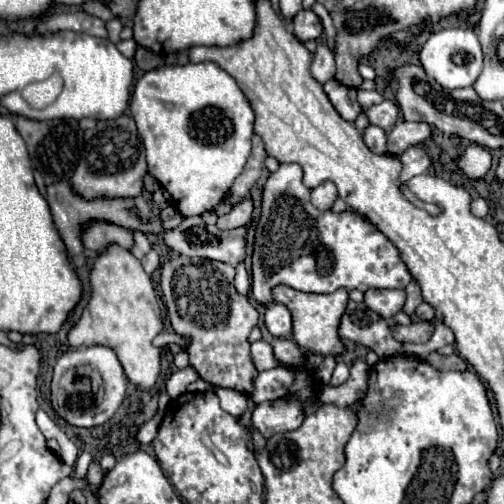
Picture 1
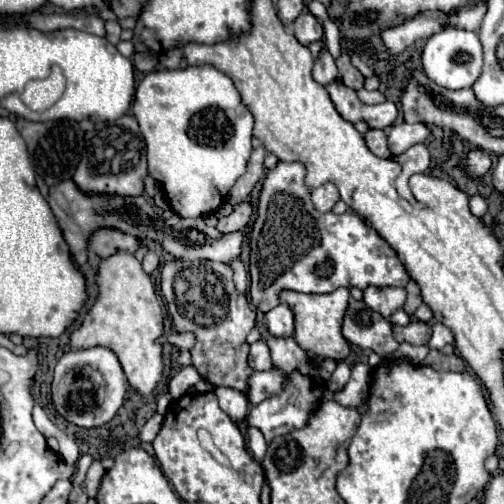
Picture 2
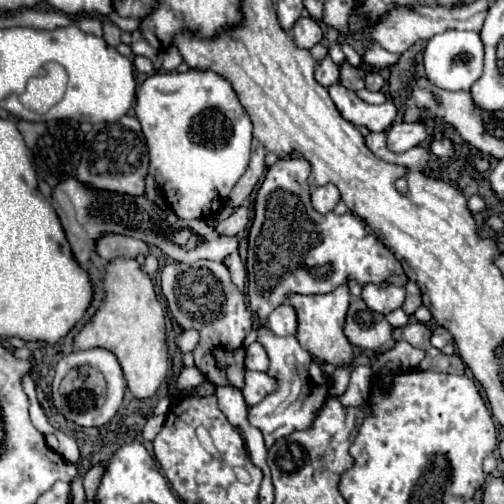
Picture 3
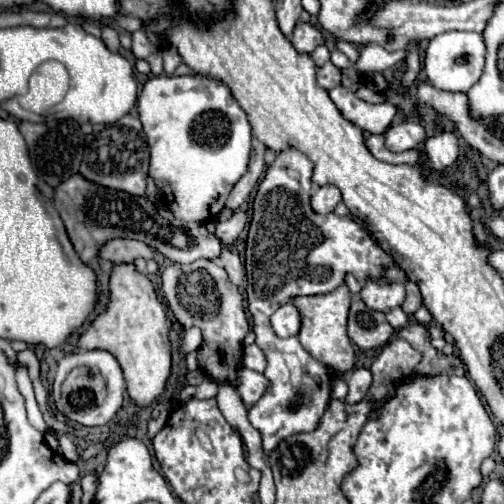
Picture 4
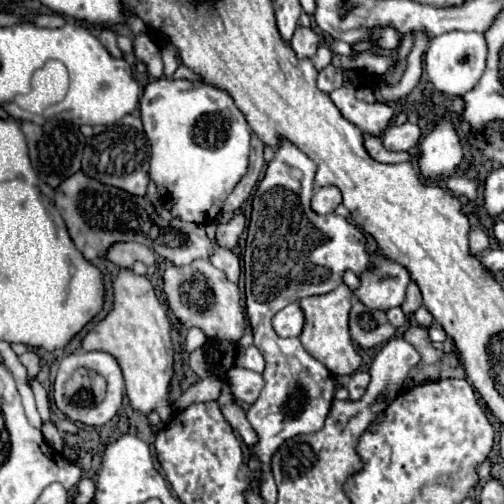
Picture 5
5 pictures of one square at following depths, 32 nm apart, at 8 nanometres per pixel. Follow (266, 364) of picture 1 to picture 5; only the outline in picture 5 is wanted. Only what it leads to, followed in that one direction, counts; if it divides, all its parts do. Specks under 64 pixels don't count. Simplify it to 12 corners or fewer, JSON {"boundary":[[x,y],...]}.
{"boundary":[[256,346],[240,352],[240,366],[262,374],[264,358]]}

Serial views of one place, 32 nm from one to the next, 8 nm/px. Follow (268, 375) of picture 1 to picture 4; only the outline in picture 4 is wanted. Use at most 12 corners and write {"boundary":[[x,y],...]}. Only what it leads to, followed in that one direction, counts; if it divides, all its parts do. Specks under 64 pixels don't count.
{"boundary":[[238,368],[234,388],[246,406],[256,404],[268,380]]}

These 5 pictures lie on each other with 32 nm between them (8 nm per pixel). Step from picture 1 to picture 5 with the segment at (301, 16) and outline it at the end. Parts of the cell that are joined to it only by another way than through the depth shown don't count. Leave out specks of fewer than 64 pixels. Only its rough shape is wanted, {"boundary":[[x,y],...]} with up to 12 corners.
{"boundary":[[296,28],[290,42],[298,58],[312,58],[320,44],[312,28]]}

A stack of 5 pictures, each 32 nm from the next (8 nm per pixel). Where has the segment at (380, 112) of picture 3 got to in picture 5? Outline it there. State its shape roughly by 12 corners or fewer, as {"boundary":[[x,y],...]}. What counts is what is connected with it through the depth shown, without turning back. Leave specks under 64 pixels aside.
{"boundary":[[352,86],[330,98],[348,122],[380,136],[394,118],[388,104],[366,104]]}

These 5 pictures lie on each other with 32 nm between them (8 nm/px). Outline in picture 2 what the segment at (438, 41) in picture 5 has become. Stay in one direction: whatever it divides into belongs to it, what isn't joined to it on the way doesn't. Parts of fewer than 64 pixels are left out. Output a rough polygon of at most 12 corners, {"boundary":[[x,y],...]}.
{"boundary":[[446,28],[422,50],[426,76],[448,90],[482,72],[478,34]]}

